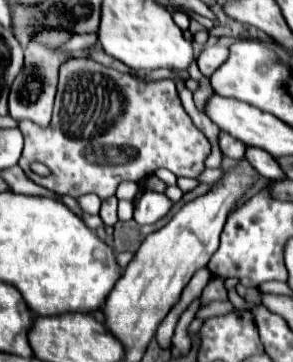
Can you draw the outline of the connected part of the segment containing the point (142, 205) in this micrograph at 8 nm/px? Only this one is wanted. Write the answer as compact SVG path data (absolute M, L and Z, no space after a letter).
M145 191L141 195L141 199L135 205L135 213L133 219L139 225L151 225L155 221L159 221L161 217L167 215L167 211L171 209L171 201L163 195L163 193L155 193L155 191Z

